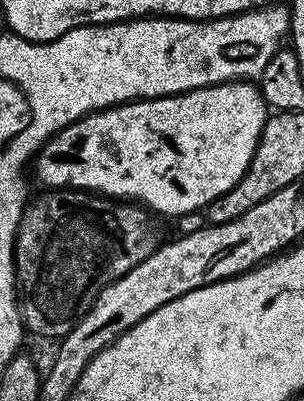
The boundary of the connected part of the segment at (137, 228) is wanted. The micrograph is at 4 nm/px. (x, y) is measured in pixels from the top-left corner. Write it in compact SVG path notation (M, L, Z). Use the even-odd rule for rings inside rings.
M53 189L45 192L45 194L45 197L40 197L37 201L29 200L25 204L24 214L16 232L16 280L21 290L29 289L29 293L25 297L23 294L22 297L22 316L27 332L29 334L37 333L40 337L59 339L67 335L76 326L82 319L82 315L86 315L86 311L92 306L92 300L103 291L108 282L116 277L126 275L126 271L138 267L138 263L142 263L155 249L160 248L162 236L160 237L159 223L161 224L161 222L149 210L141 207L139 204L123 199L109 199L103 195L89 193L83 189Z

